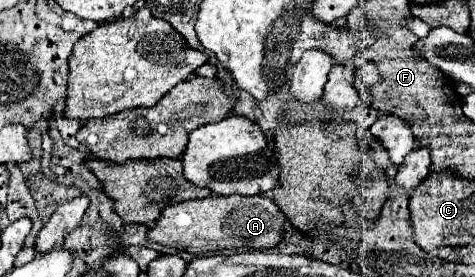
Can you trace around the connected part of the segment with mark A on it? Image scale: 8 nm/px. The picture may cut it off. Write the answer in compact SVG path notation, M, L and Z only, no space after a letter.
M214 195L200 201L184 201L166 207L160 221L156 221L156 225L148 231L148 239L194 255L214 251L234 253L238 249L274 249L284 239L286 223L288 217L266 195Z

